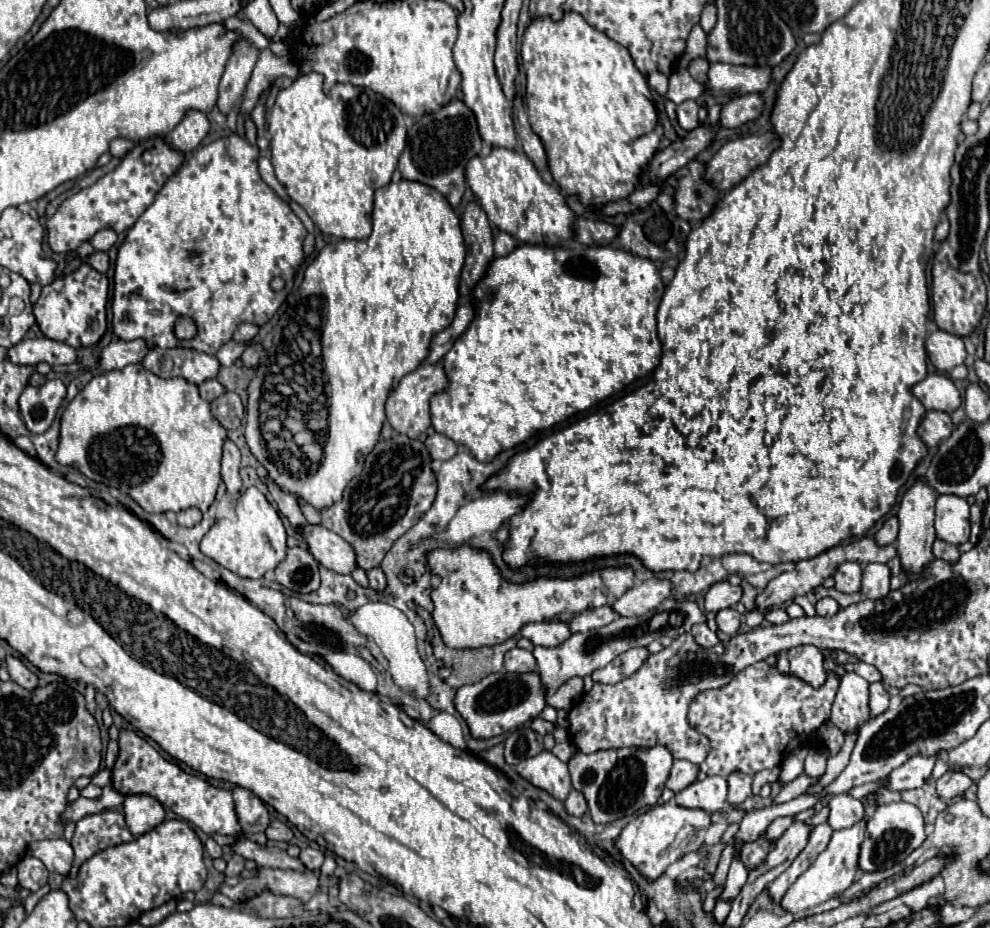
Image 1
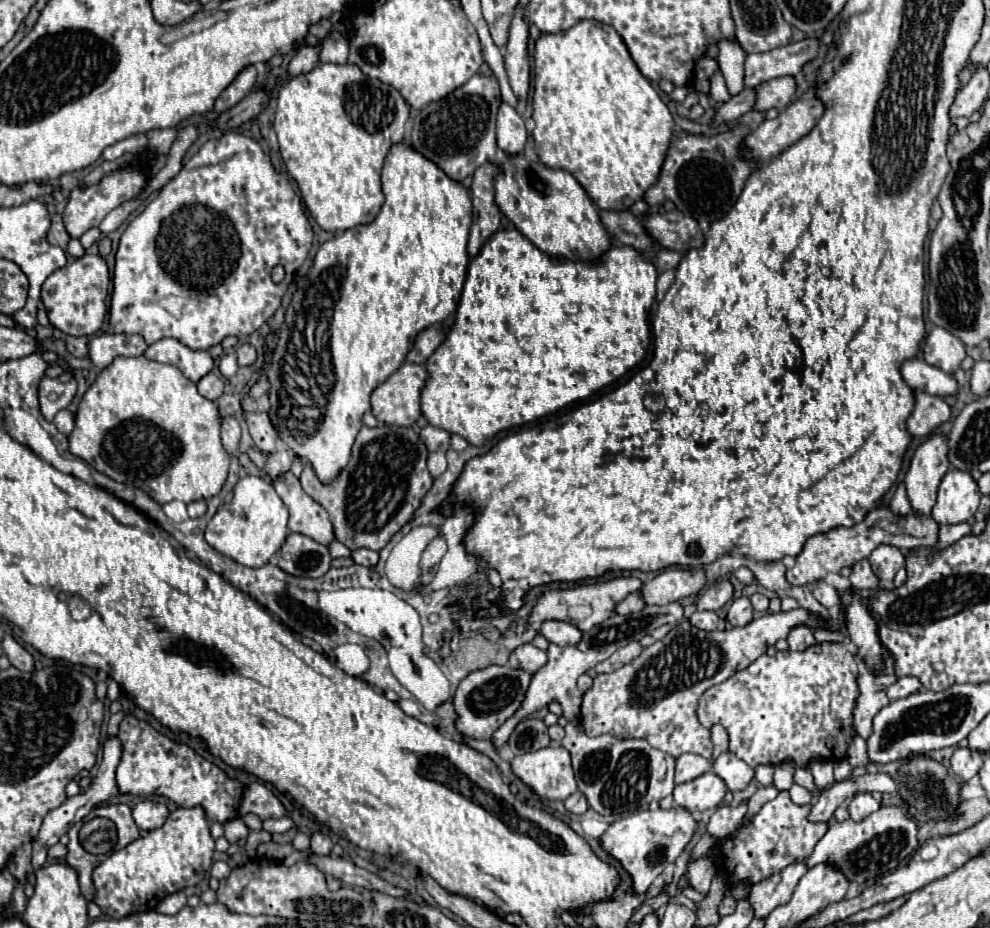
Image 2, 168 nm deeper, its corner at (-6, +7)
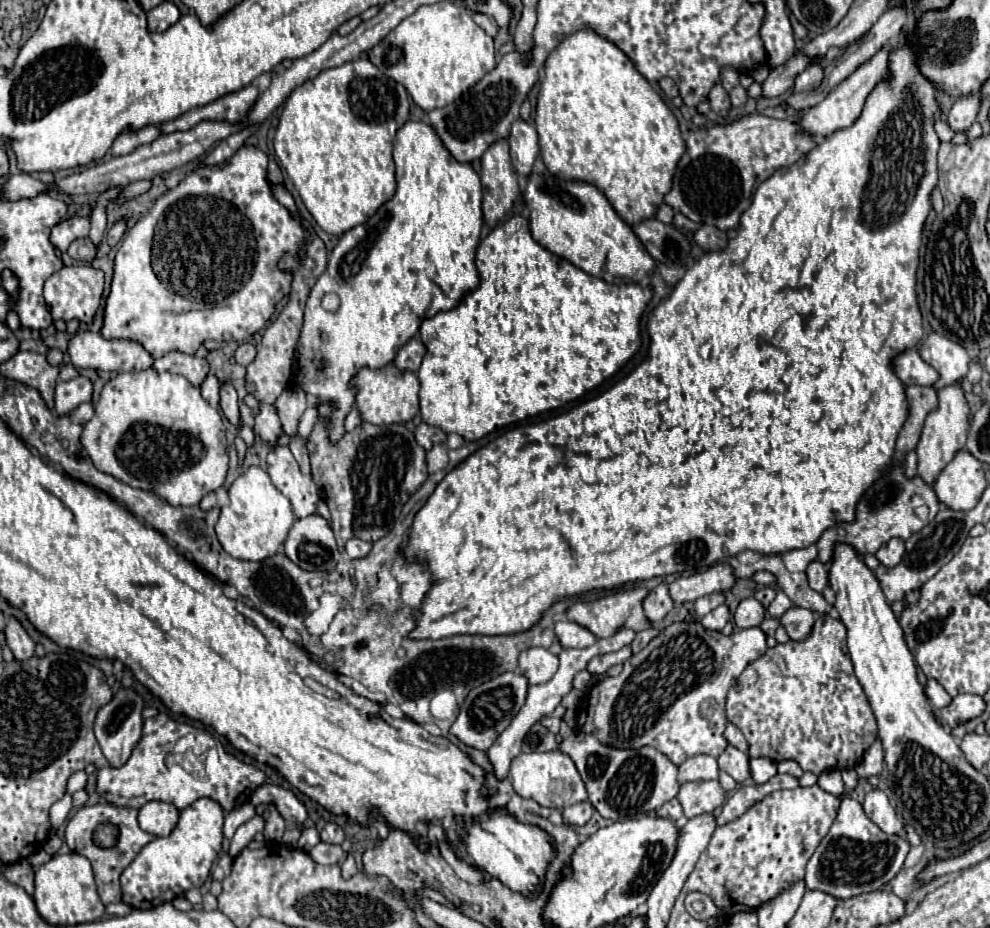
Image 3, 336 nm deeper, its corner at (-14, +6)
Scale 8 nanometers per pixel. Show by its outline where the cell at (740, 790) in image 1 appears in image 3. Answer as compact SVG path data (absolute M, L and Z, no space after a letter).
M728 746L724 750L724 754L718 758L718 766L720 770L728 772L738 784L750 778L750 758L734 746Z

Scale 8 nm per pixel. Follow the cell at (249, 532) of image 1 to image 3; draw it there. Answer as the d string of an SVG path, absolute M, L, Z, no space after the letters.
M250 466L234 480L228 496L230 502L228 506L222 506L220 520L216 524L216 536L222 548L230 556L246 562L260 562L274 556L296 522L290 500L272 484L268 472L256 466Z

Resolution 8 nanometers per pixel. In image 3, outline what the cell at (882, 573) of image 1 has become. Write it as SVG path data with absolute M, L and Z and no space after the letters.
M890 540L886 542L878 552L876 552L876 558L880 560L880 564L884 564L886 568L894 568L902 562L902 556L904 556L904 542L902 540Z

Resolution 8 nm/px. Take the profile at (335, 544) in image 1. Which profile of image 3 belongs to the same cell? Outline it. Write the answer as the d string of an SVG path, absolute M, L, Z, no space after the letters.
M288 446L274 448L268 454L268 474L274 486L292 502L296 518L316 514L316 504L320 502L318 486L310 476L300 472Z

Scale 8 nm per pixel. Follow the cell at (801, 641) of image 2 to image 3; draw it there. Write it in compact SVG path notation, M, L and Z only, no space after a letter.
M790 608L782 618L782 626L786 628L788 636L796 642L802 642L810 636L814 622L816 622L816 614L806 610L806 608Z

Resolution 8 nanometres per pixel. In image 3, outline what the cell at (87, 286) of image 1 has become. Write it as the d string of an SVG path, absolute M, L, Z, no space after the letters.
M90 264L64 266L54 276L50 276L44 284L44 300L54 320L64 320L64 322L78 320L88 326L94 322L94 316L100 308L102 292L104 292L104 272L92 268Z

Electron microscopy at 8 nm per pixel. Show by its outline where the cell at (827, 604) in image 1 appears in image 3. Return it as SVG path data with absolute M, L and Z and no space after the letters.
M816 560L810 562L808 570L808 582L810 582L810 588L816 590L818 594L824 594L824 590L830 586L830 578L828 578L828 568L824 564L818 564Z

